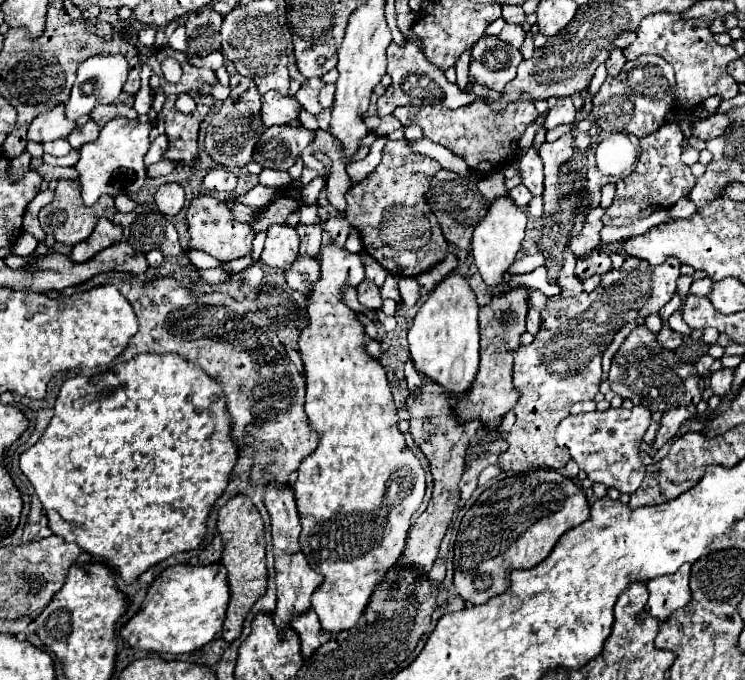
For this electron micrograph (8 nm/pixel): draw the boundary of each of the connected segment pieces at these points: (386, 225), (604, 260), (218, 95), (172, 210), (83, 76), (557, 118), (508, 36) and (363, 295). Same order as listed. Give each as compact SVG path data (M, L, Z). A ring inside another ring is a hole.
M388 139L376 171L366 181L352 185L346 193L346 219L360 231L366 253L396 277L416 277L430 271L448 255L448 241L426 203L430 179L440 169L438 161L412 153L404 139Z
M596 247L588 255L584 255L582 259L576 259L574 275L584 281L592 275L606 275L610 269L612 269L612 265L610 265L608 253L602 247Z
M216 83L216 85L204 85L204 89L200 89L200 91L204 95L212 95L216 101L224 101L230 95L230 87L228 85L220 85L220 83Z
M178 183L162 185L156 191L156 205L164 215L178 215L180 209L184 207L184 201L186 201L184 189Z
M116 53L116 55L94 55L94 57L90 57L78 69L76 83L74 83L70 99L66 103L66 117L72 119L72 121L76 121L82 115L88 115L98 105L114 103L120 97L126 79L128 79L128 61L126 61L126 57L122 53Z
M560 97L558 103L550 109L550 113L546 117L546 127L552 129L552 127L562 125L562 123L574 123L574 117L576 117L576 107L574 107L572 99Z
M506 25L500 33L500 39L504 39L506 43L514 45L516 49L522 47L524 43L524 31L522 31L522 25Z
M364 279L364 281L356 287L356 291L358 291L358 301L360 301L364 307L368 307L368 309L380 309L380 307L382 307L380 289L378 289L372 281Z

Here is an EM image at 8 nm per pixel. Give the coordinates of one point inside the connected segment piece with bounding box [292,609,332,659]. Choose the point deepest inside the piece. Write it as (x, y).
(311, 635)

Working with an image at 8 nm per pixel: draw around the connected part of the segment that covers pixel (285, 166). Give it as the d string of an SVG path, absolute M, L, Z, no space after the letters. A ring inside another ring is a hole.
M276 125L268 127L254 151L254 161L268 167L288 171L302 155L304 147L314 139L314 133L304 127Z

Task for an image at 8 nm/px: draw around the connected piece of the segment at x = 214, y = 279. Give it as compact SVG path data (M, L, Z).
M198 269L198 273L200 273L200 277L206 281L206 283L210 283L210 285L214 285L214 283L222 283L222 281L226 281L226 273L224 271L220 271L220 269L206 269L206 271L202 271L202 269Z

